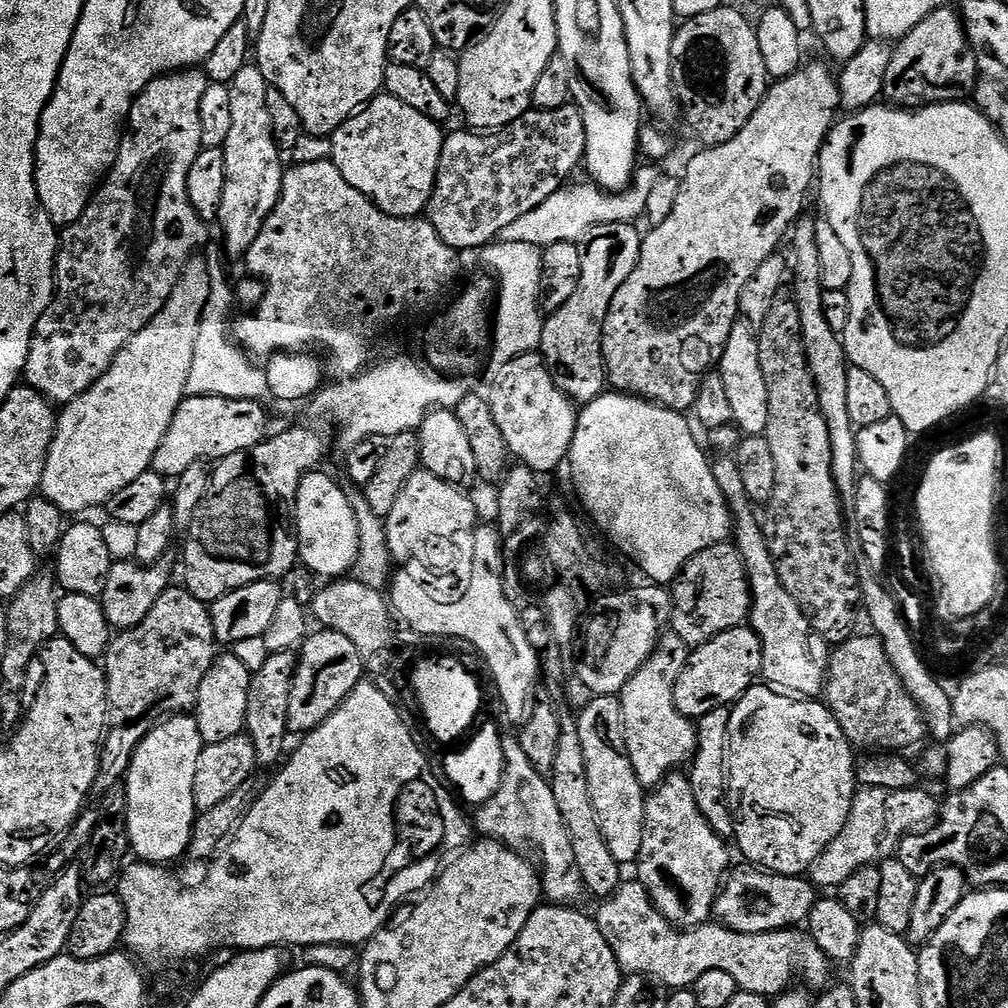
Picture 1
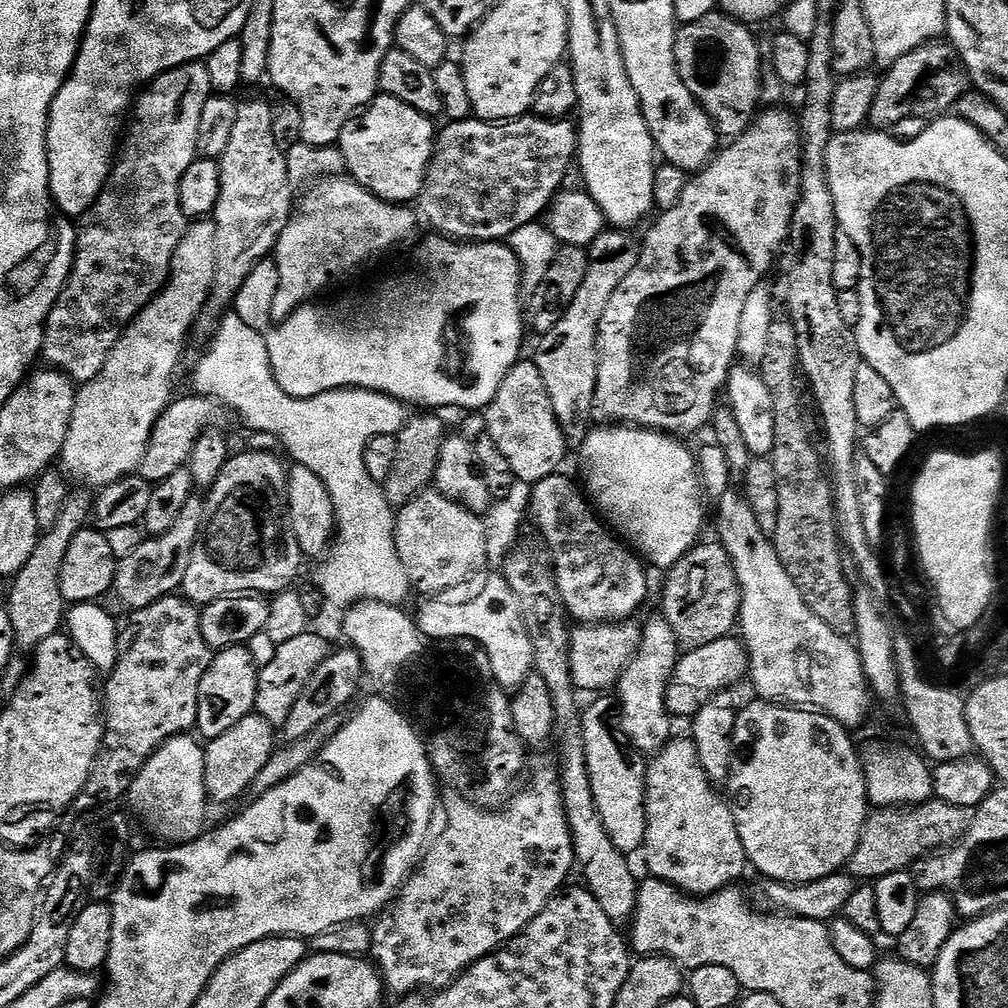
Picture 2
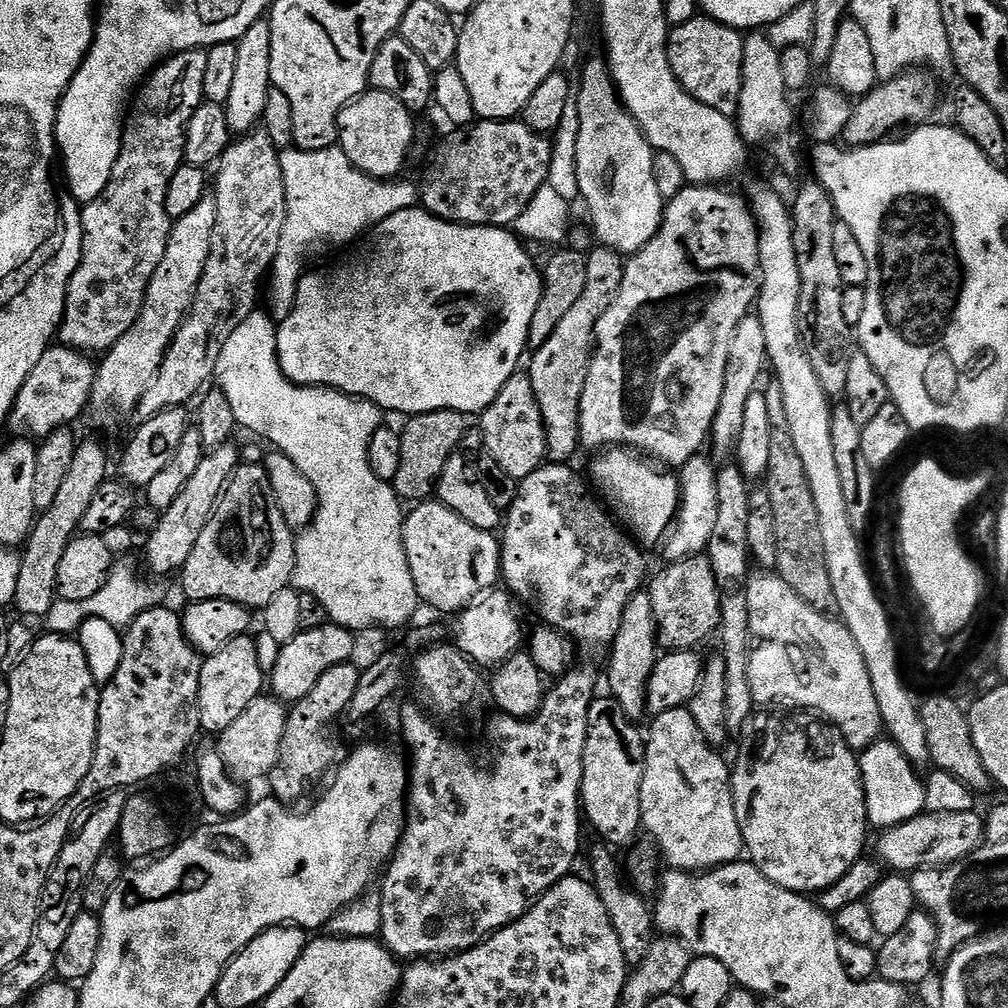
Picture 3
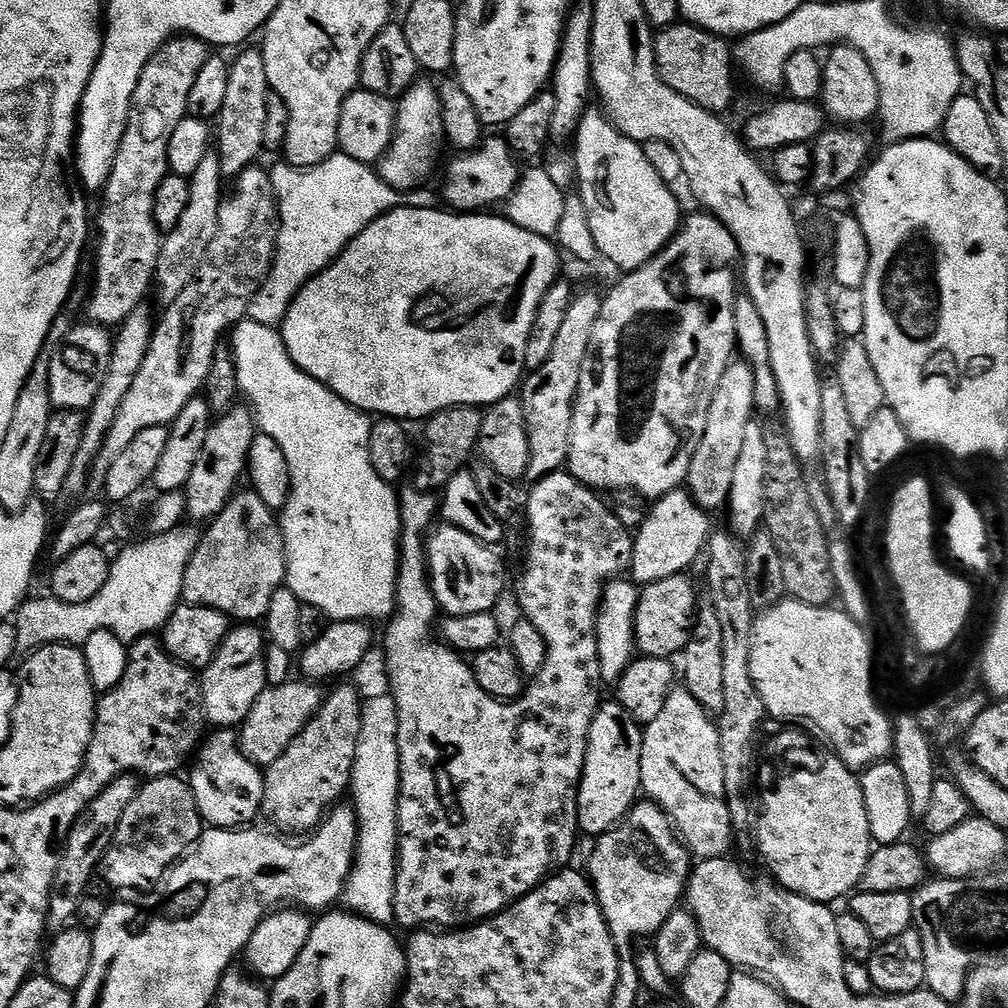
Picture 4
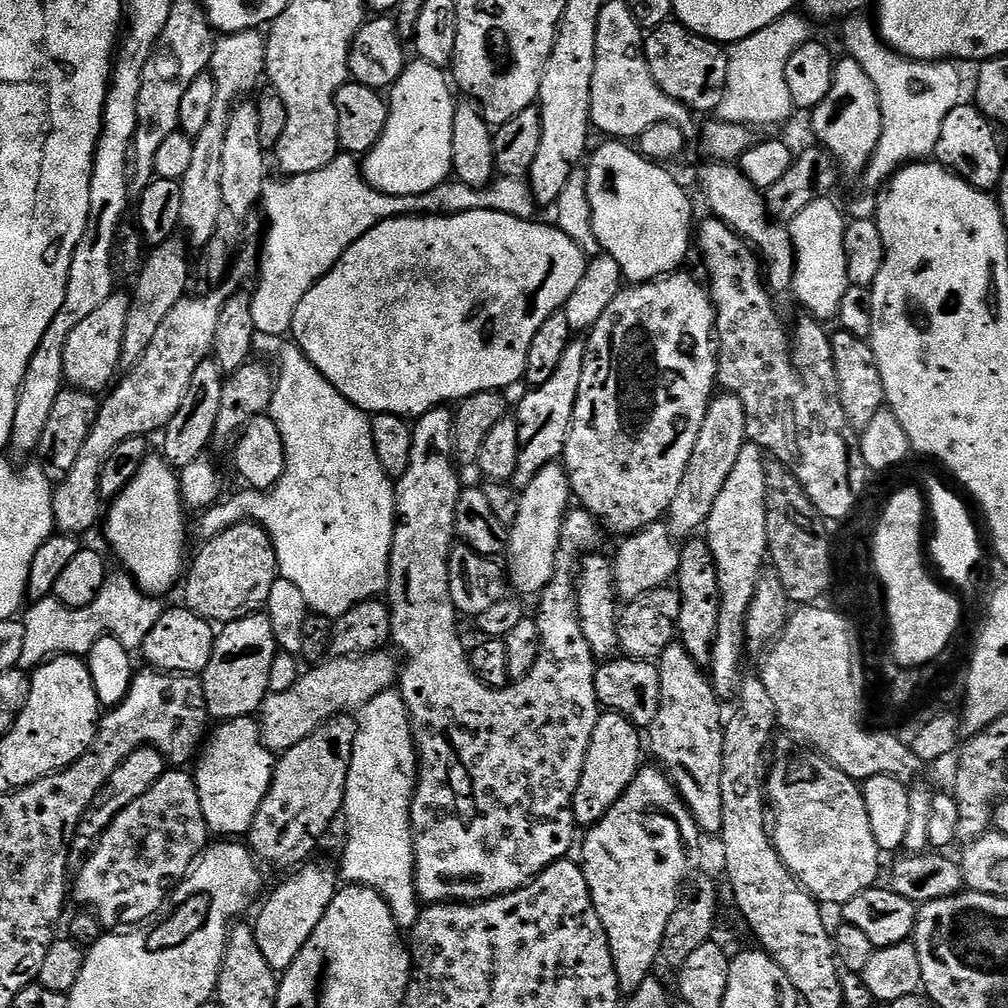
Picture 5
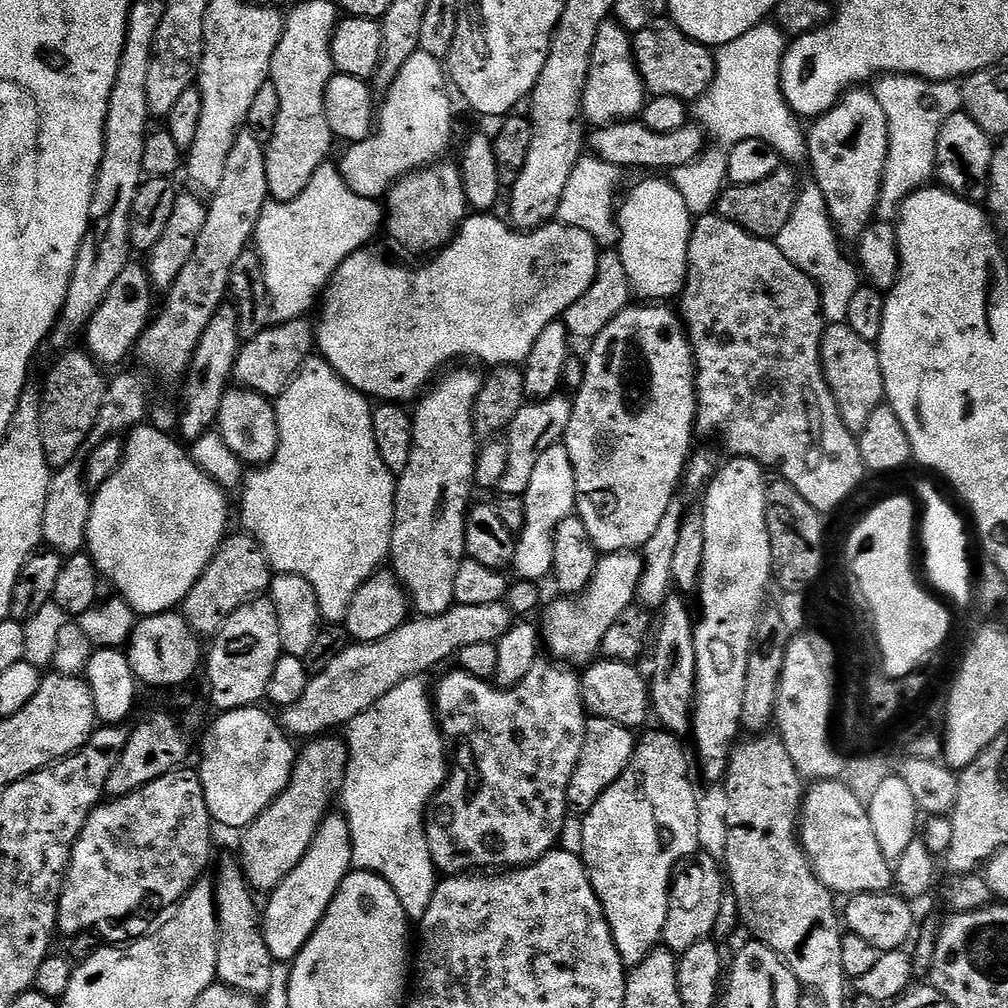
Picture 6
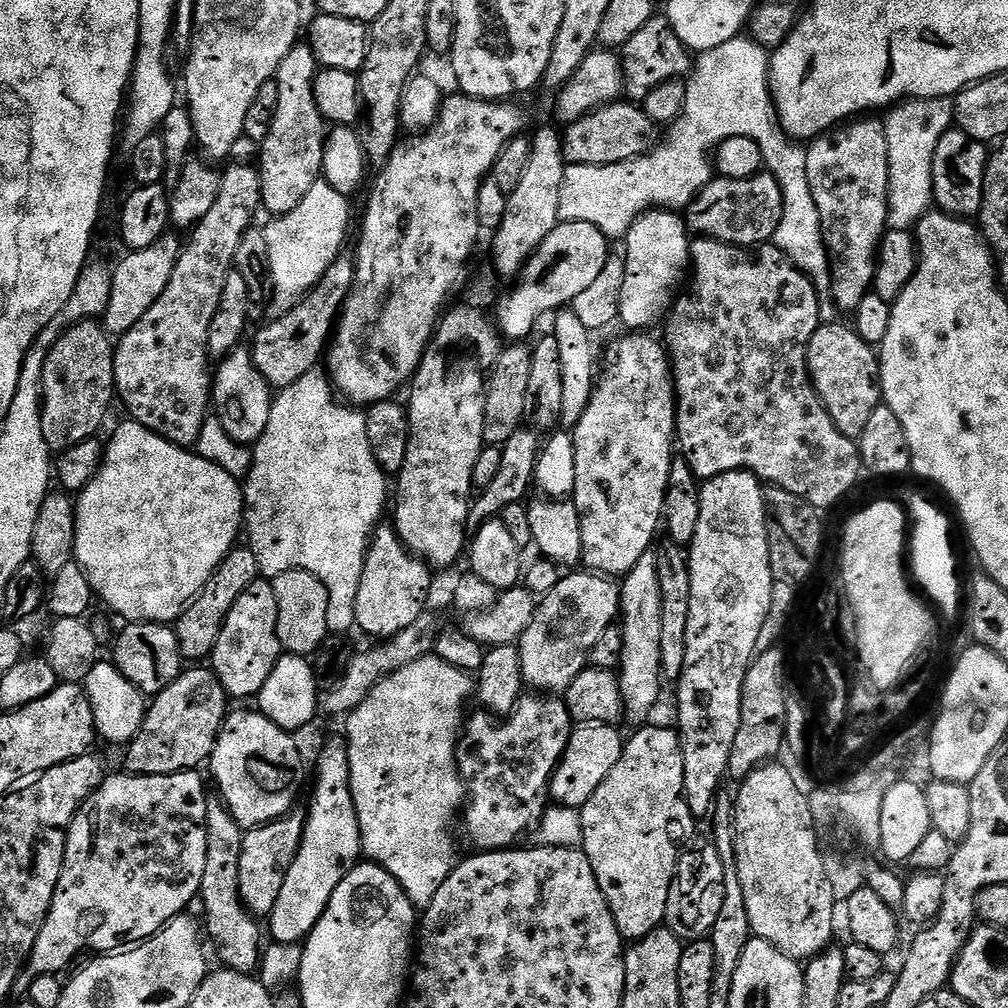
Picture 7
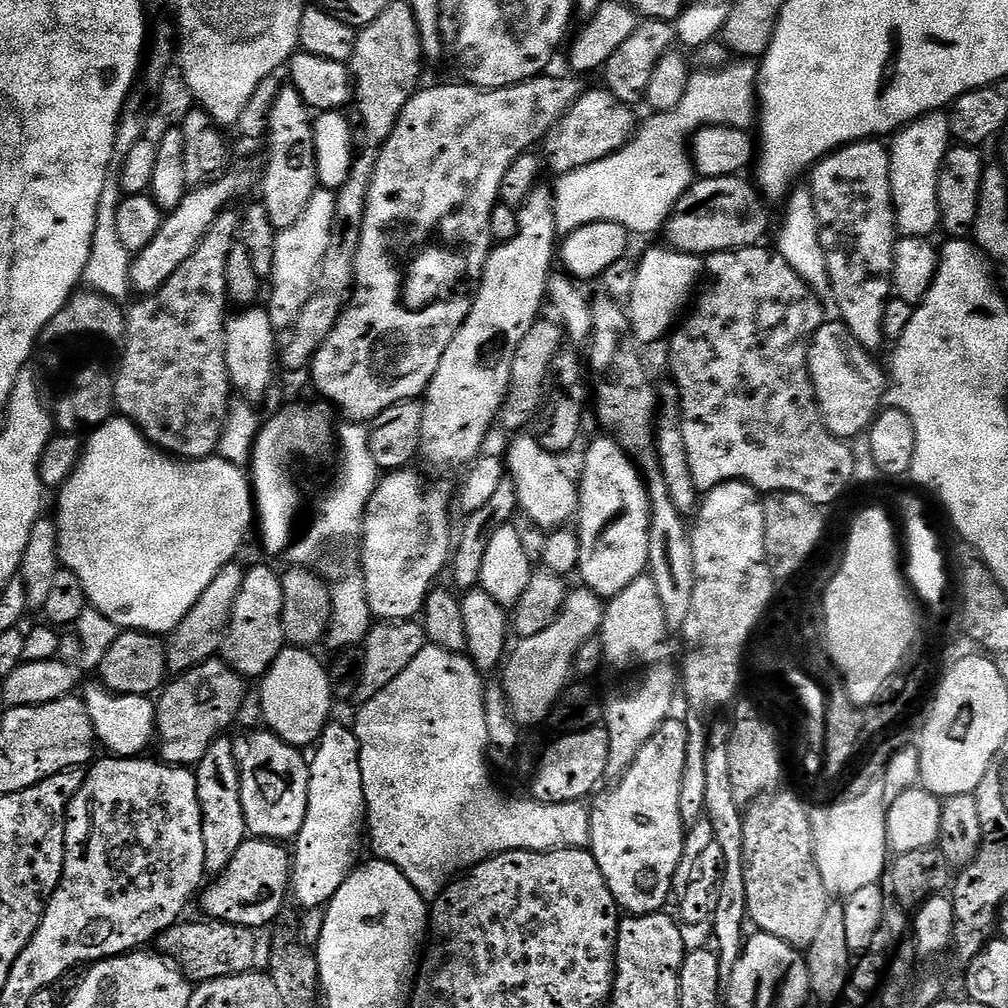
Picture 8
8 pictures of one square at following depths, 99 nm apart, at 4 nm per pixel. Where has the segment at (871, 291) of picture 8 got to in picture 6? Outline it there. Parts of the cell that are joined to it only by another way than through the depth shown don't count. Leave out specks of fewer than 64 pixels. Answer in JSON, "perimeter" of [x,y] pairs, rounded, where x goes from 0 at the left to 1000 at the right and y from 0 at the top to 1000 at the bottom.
{"perimeter":[[[850,85],[837,92],[833,102],[826,105],[818,115],[809,116],[806,128],[802,127],[800,163],[806,166],[809,186],[813,187],[818,194],[821,214],[825,219],[834,239],[848,240],[866,221],[869,205],[873,202],[873,186],[877,183],[877,166],[882,166],[881,154],[881,122],[875,110],[868,90],[857,85]]]}

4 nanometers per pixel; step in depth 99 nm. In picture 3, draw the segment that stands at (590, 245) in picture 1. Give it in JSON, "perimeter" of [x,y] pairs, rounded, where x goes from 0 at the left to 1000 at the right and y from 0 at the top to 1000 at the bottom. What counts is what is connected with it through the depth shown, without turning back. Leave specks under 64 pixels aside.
{"perimeter":[[[591,244],[582,251],[581,284],[573,300],[554,319],[550,331],[542,335],[542,343],[527,350],[528,365],[523,366],[530,379],[530,395],[538,407],[538,419],[542,423],[542,442],[544,456],[550,460],[563,460],[571,447],[576,447],[575,439],[575,400],[577,387],[581,383],[581,371],[587,358],[591,321],[605,308],[611,289],[617,284],[620,255],[608,246]]]}

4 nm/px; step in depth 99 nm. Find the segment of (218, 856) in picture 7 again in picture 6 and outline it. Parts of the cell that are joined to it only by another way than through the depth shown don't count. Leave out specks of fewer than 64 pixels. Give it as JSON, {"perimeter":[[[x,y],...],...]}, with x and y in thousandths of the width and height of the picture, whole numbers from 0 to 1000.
{"perimeter":[[[233,848],[222,849],[215,852],[214,873],[212,872],[212,884],[214,886],[214,970],[217,975],[226,980],[236,982],[240,986],[251,990],[261,990],[264,982],[268,982],[268,966],[272,951],[265,941],[259,921],[259,902],[255,899],[255,890],[246,880],[246,872],[242,869],[242,861],[238,858]]]}

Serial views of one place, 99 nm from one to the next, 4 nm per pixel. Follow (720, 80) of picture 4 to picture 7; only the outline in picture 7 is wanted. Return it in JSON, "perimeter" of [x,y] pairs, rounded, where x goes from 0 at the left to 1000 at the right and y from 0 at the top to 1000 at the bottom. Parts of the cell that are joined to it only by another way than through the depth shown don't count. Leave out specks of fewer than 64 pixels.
{"perimeter":[[[649,14],[637,30],[625,37],[613,52],[619,78],[618,94],[627,101],[638,101],[657,81],[665,81],[682,76],[688,66],[688,56],[673,38],[669,28],[663,21],[662,15]]]}

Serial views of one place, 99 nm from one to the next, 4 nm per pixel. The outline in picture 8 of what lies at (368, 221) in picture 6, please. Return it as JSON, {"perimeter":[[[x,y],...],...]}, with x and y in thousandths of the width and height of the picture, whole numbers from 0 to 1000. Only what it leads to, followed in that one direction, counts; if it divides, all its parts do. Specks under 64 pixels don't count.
{"perimeter":[[[314,186],[300,211],[300,216],[296,216],[292,224],[277,227],[274,231],[272,268],[268,279],[270,295],[267,296],[266,302],[264,301],[264,309],[268,312],[268,319],[276,327],[289,325],[300,304],[304,304],[304,296],[308,296],[313,282],[313,273],[317,270],[317,261],[323,252],[323,244],[327,244],[332,203],[332,189]]]}

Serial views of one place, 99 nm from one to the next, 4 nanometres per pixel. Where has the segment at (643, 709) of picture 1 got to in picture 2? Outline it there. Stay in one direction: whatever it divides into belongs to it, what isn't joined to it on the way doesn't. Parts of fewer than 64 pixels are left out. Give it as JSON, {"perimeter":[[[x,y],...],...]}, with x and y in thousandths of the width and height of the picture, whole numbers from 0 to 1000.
{"perimeter":[[[651,609],[643,616],[638,616],[635,639],[616,668],[613,680],[615,724],[627,741],[636,748],[654,746],[668,729],[669,714],[663,708],[660,683],[676,650],[677,640],[671,634],[669,625],[665,625],[665,617],[661,617],[658,609]]]}

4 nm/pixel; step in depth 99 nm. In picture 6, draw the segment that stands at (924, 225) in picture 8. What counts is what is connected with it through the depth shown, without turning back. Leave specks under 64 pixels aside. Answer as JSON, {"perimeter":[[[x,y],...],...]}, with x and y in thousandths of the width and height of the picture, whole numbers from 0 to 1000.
{"perimeter":[[[877,73],[868,80],[867,90],[871,101],[875,104],[875,110],[879,113],[879,121],[881,122],[881,154],[887,157],[887,167],[889,163],[889,195],[890,199],[905,194],[915,186],[918,186],[926,178],[929,169],[929,142],[931,141],[931,129],[935,129],[935,125],[938,121],[938,117],[942,117],[946,112],[953,110],[954,100],[952,97],[952,83],[943,79],[916,79],[913,75],[891,75],[888,73]]]}

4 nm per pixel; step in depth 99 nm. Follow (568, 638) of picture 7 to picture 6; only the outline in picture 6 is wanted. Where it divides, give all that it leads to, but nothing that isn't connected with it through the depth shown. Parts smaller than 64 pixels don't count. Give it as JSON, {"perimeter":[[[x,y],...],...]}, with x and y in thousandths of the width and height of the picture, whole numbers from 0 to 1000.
{"perimeter":[[[631,548],[602,549],[594,553],[579,588],[552,593],[556,595],[539,604],[536,633],[541,646],[550,655],[571,663],[585,659],[594,650],[598,630],[605,625],[606,618],[611,617],[631,595],[638,564],[638,553]]]}

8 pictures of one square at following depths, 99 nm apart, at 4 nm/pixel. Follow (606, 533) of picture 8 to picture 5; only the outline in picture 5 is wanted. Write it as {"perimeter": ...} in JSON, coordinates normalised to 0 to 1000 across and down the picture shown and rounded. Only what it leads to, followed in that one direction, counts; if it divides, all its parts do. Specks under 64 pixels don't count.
{"perimeter":[[[679,269],[664,270],[662,274],[644,278],[642,282],[617,285],[605,304],[601,306],[601,310],[593,315],[581,333],[579,362],[577,363],[579,374],[577,383],[573,383],[573,395],[569,403],[567,422],[562,435],[558,461],[563,470],[566,491],[574,497],[579,507],[591,513],[604,529],[606,529],[605,527],[612,528],[615,534],[626,532],[626,530],[652,519],[662,509],[663,503],[669,498],[669,490],[673,490],[677,470],[681,470],[685,450],[688,450],[688,438],[692,438],[692,427],[696,427],[696,415],[700,415],[702,400],[712,385],[710,379],[712,342],[708,332],[710,305],[706,302],[703,287],[697,281],[694,283],[685,271]]]}

